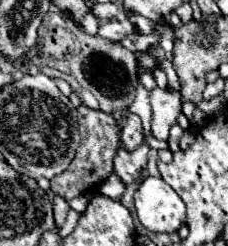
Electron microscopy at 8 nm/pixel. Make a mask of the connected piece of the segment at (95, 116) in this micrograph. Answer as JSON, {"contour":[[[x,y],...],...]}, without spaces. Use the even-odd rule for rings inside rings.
{"contour":[[[81,105],[77,109],[77,113],[79,113],[79,133],[81,133],[81,143],[77,147],[77,155],[61,175],[51,179],[51,191],[55,195],[61,195],[67,201],[81,193],[95,191],[109,177],[109,173],[113,169],[115,149],[119,145],[119,129],[115,129],[115,119],[111,115],[107,115],[103,111],[93,111],[85,105]]]}

